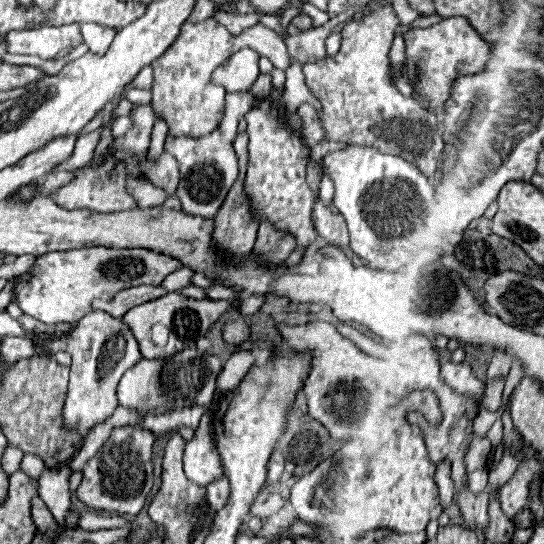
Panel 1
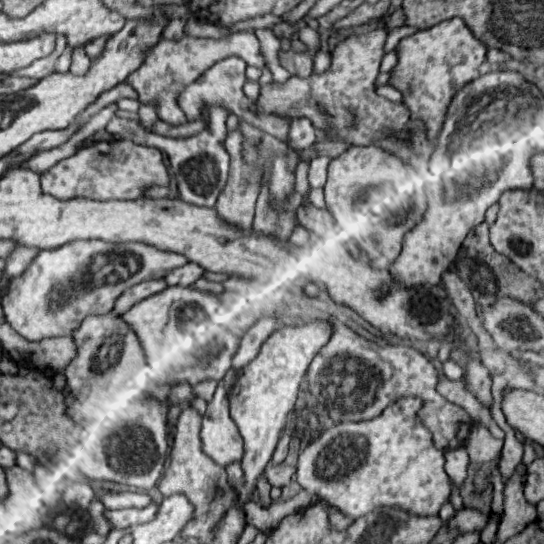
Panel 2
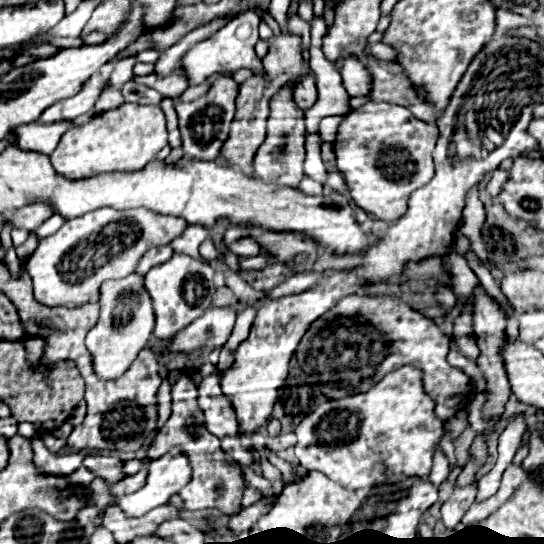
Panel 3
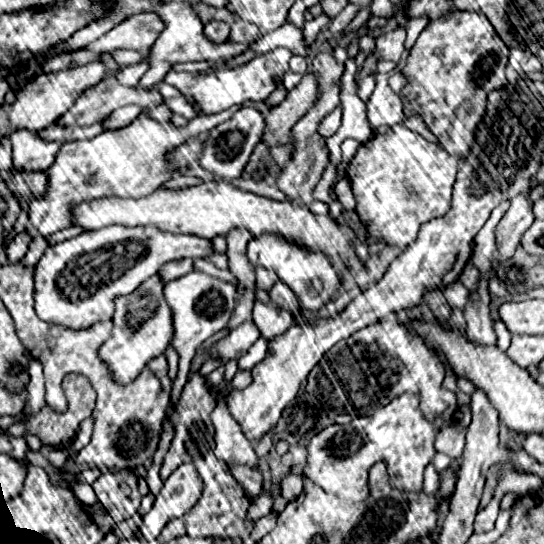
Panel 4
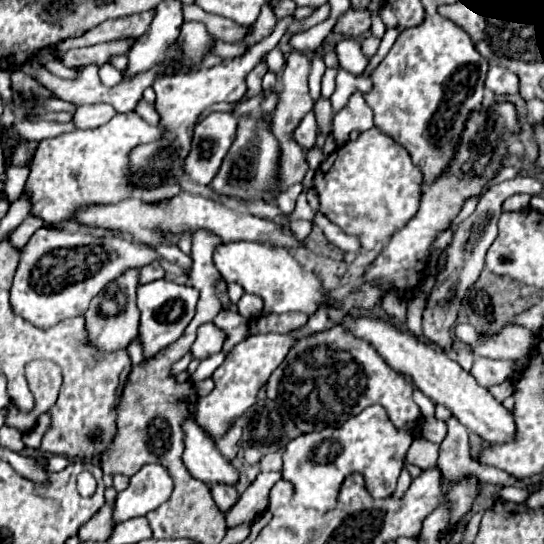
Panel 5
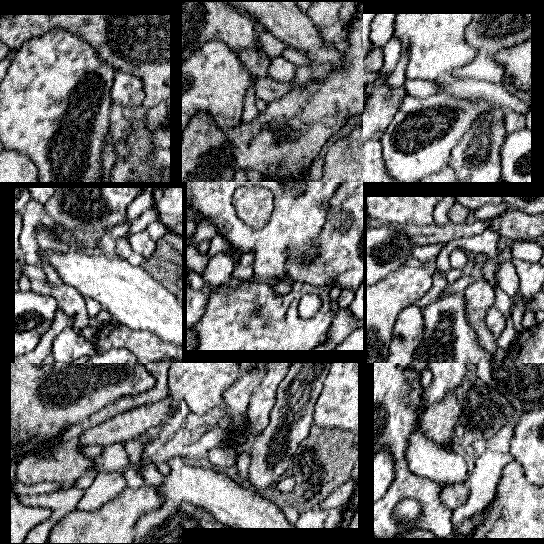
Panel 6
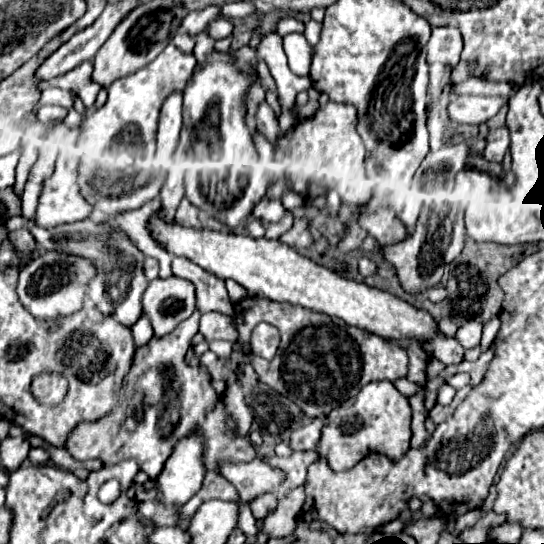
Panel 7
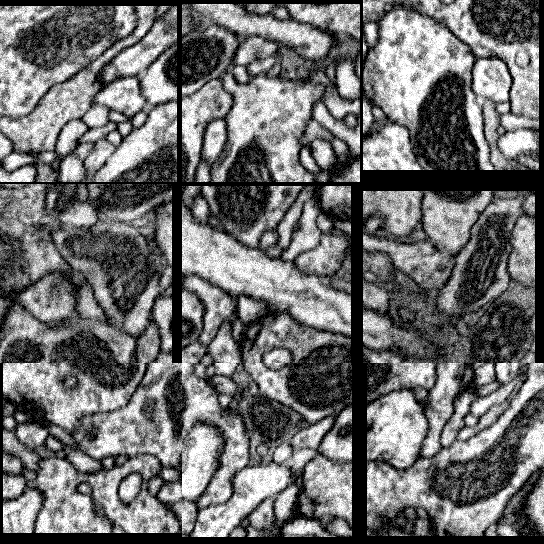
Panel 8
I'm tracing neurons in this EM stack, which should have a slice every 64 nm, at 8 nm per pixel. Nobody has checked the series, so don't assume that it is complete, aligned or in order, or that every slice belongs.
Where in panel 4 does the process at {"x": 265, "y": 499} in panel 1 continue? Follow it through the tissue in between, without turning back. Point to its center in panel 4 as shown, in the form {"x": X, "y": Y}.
{"x": 297, "y": 455}

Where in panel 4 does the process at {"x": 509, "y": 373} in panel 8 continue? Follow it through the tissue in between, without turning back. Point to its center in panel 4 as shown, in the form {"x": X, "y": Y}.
{"x": 527, "y": 352}

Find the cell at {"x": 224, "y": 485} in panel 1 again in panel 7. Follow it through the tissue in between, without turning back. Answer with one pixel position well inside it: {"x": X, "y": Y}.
{"x": 264, "y": 507}

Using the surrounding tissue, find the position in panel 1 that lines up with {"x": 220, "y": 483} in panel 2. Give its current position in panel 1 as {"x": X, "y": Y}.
{"x": 205, "y": 507}

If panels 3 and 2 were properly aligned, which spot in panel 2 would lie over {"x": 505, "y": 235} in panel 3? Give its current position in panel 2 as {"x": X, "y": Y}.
{"x": 493, "y": 278}

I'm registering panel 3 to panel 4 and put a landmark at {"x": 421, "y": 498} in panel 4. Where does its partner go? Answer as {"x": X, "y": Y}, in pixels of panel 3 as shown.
{"x": 424, "y": 472}

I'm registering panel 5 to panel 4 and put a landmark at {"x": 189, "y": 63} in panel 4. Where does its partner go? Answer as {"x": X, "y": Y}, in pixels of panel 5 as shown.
{"x": 167, "y": 64}

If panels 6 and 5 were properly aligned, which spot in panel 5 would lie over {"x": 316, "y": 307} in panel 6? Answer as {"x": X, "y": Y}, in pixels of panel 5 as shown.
{"x": 94, "y": 486}

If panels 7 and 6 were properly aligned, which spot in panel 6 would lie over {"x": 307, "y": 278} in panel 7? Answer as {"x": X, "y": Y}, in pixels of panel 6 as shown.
{"x": 168, "y": 314}

